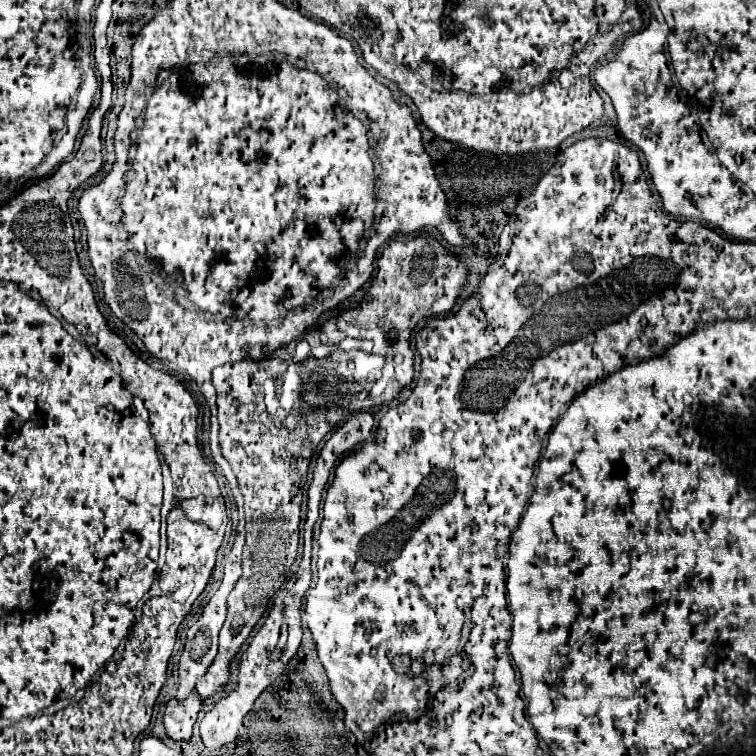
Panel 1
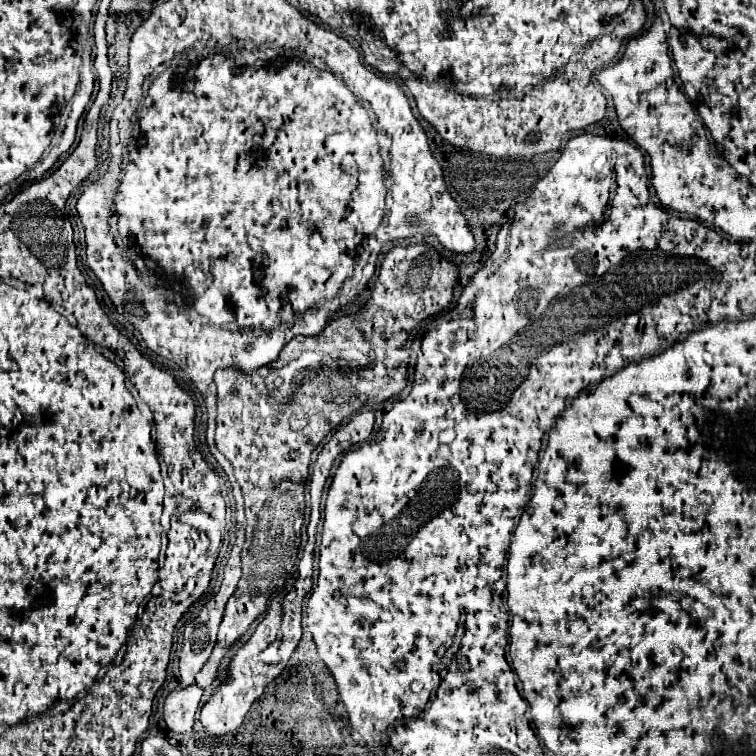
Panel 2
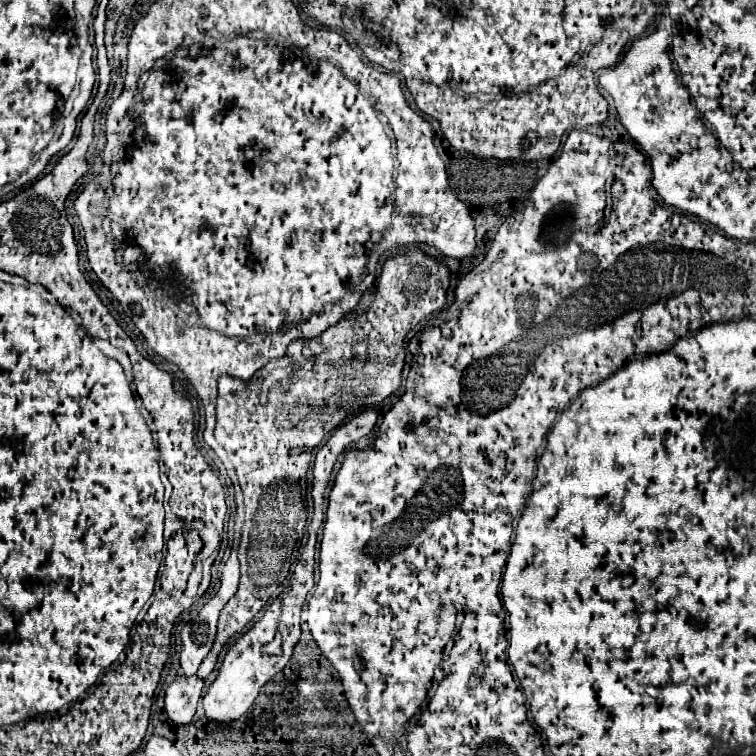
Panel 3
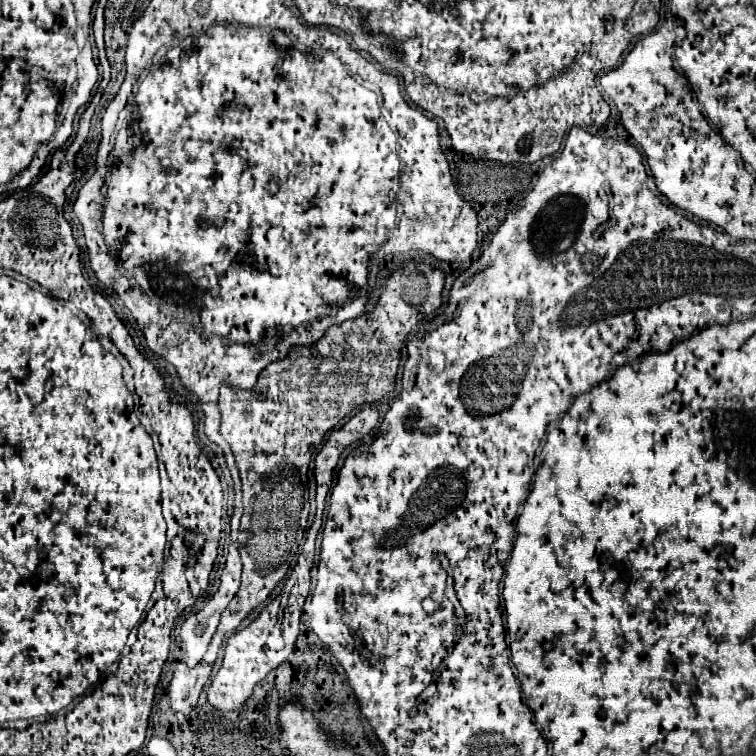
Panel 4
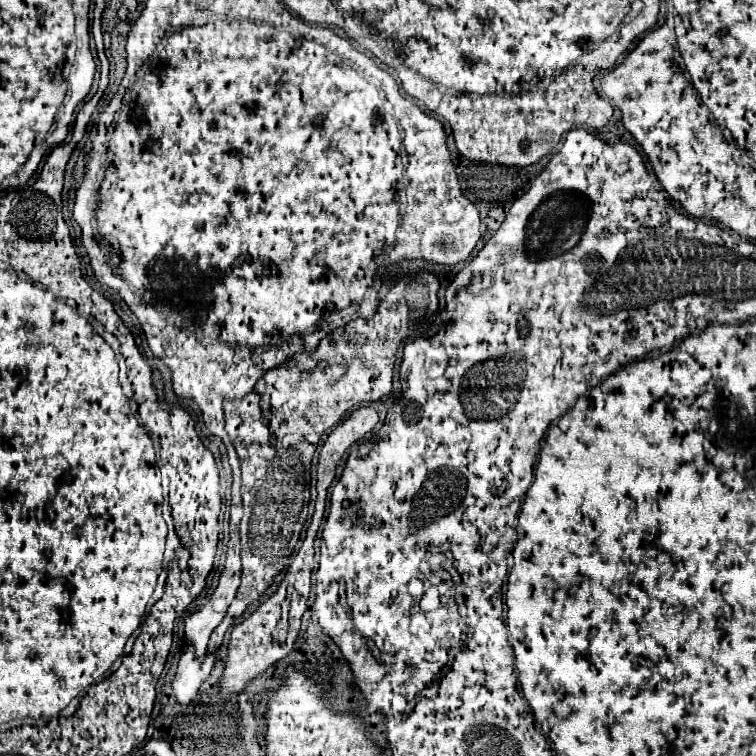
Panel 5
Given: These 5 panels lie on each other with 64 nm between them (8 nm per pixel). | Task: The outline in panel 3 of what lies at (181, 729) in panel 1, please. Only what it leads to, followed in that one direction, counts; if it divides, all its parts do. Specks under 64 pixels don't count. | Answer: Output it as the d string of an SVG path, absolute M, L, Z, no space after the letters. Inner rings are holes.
M178 674L178 678L166 688L164 712L174 726L188 726L192 722L196 704L202 698L202 688L204 682L198 676L184 678L182 674Z

